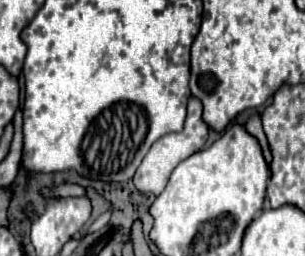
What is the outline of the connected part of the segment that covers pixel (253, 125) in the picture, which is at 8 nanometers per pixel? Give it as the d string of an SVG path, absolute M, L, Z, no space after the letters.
M254 114L254 116L250 116L250 118L246 120L246 130L248 130L254 138L258 138L258 142L260 142L260 146L262 146L262 150L264 150L264 158L270 162L270 150L266 150L266 136L264 136L264 132L262 132L260 114Z

